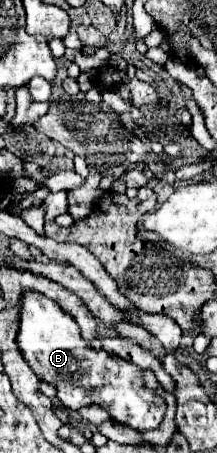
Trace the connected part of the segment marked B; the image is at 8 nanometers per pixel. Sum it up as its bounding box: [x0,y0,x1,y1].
[17,291,165,431]

